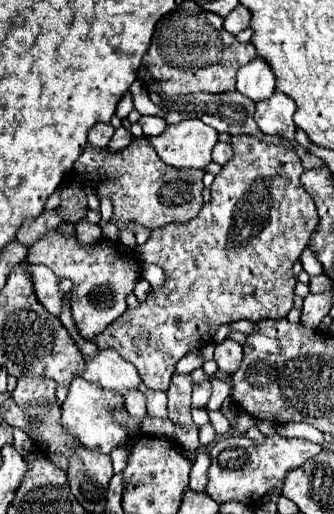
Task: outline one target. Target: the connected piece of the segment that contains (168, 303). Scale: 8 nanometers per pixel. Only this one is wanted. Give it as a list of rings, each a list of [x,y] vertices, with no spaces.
[[[242,135],[242,137],[232,137],[232,143],[230,143],[230,145],[234,147],[234,155],[232,155],[232,159],[230,159],[226,165],[222,165],[220,173],[216,175],[216,179],[214,179],[214,183],[212,183],[212,187],[210,187],[210,191],[212,191],[212,201],[206,203],[206,205],[200,209],[200,213],[198,213],[196,219],[192,219],[192,221],[188,221],[188,223],[172,223],[172,225],[154,229],[154,231],[152,231],[152,237],[148,239],[148,243],[136,247],[138,253],[140,253],[140,259],[142,259],[144,263],[154,263],[154,265],[158,265],[158,267],[164,269],[164,273],[166,273],[166,283],[164,283],[164,287],[160,287],[160,289],[152,289],[146,303],[140,303],[138,309],[128,309],[122,317],[118,317],[112,325],[108,325],[108,329],[104,329],[102,333],[98,333],[92,341],[96,343],[98,349],[108,349],[108,347],[110,347],[110,349],[118,351],[126,361],[130,361],[130,363],[138,369],[140,379],[144,381],[144,385],[146,385],[148,389],[168,391],[170,377],[172,377],[172,373],[174,373],[176,363],[178,363],[188,351],[198,349],[198,347],[210,343],[212,337],[214,337],[214,333],[216,333],[216,329],[218,329],[220,325],[226,325],[226,323],[232,323],[232,321],[240,321],[240,319],[246,319],[246,321],[252,321],[252,323],[258,323],[260,319],[284,319],[284,317],[288,315],[288,311],[292,309],[292,297],[294,297],[294,289],[296,289],[296,283],[298,283],[296,275],[292,273],[292,267],[294,267],[294,263],[300,259],[302,251],[304,251],[306,245],[308,245],[308,239],[310,239],[310,235],[312,235],[312,231],[314,231],[314,227],[316,227],[316,223],[318,223],[318,213],[316,213],[316,205],[314,205],[312,197],[310,197],[310,195],[304,191],[304,187],[300,185],[300,175],[304,173],[304,169],[302,169],[302,165],[300,165],[300,157],[298,157],[298,153],[296,153],[296,141],[288,141],[286,137],[280,137],[280,139],[284,139],[284,145],[266,143],[266,141],[258,139],[258,137],[244,137],[244,135]]]

